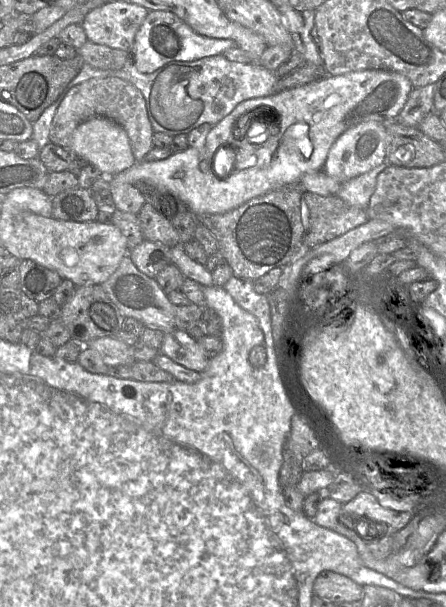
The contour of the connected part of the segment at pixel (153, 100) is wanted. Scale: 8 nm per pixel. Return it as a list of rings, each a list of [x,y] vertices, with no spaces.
[[[223,55],[204,57],[189,62],[170,62],[153,73],[141,73],[130,62],[118,71],[97,69],[83,64],[77,76],[66,86],[58,99],[47,107],[33,123],[33,139],[39,149],[49,141],[53,116],[62,99],[72,87],[92,78],[115,76],[136,86],[142,93],[146,111],[154,133],[164,133],[171,137],[187,135],[202,124],[212,126],[225,118],[238,104],[249,99],[268,96],[277,91],[280,78],[258,63],[243,64],[230,61]]]

